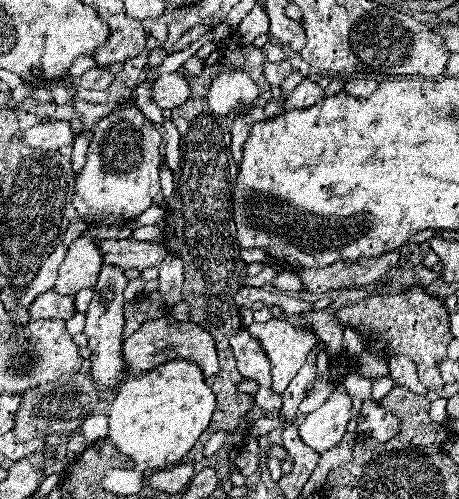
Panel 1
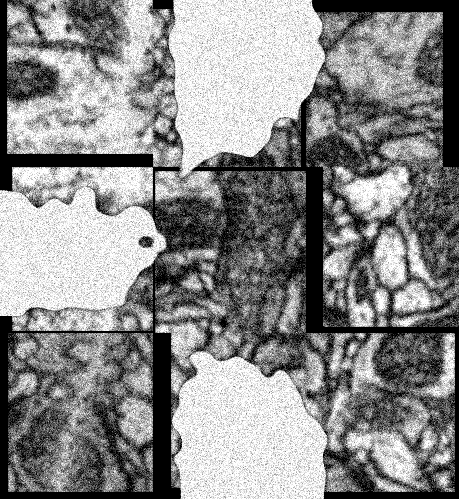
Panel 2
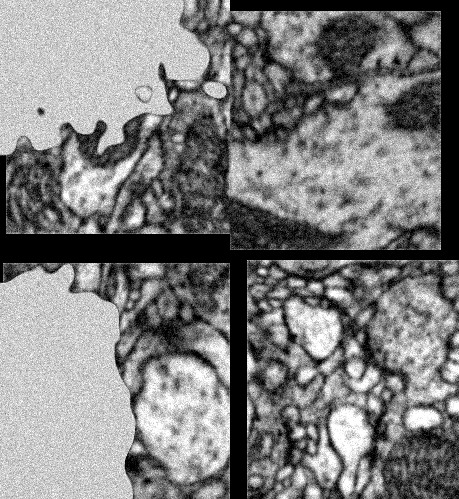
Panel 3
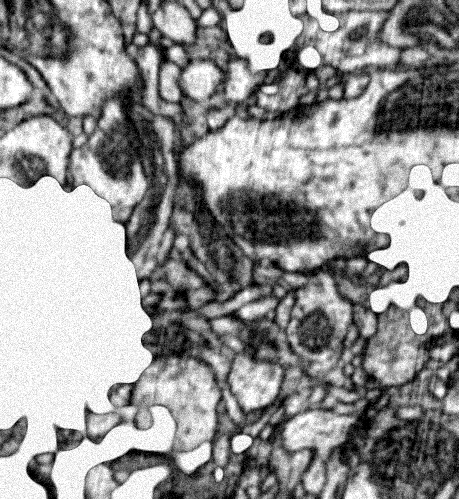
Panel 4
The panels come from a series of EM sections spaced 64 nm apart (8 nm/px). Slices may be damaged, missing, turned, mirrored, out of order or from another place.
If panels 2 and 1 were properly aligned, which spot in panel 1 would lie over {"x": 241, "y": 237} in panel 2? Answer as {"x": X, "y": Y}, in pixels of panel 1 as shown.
{"x": 220, "y": 221}

